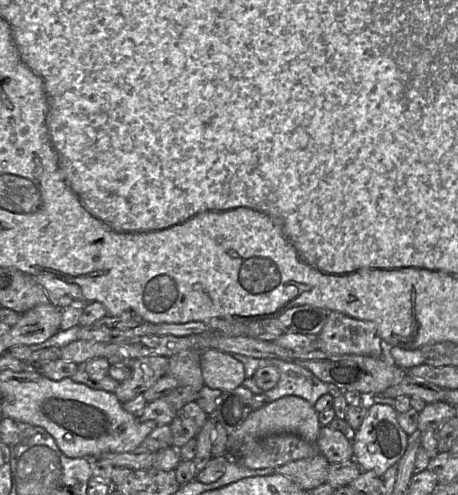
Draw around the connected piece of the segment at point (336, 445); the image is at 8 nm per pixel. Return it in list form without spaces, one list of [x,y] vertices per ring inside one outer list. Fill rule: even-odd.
[[[321,426],[316,445],[329,463],[340,463],[354,457],[352,441],[329,426]]]

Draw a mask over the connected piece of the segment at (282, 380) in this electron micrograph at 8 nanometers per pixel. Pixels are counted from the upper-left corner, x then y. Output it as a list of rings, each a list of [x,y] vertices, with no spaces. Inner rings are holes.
[[[232,354],[245,369],[245,378],[253,377],[256,370],[266,366],[274,366],[280,373],[278,383],[270,390],[263,391],[265,397],[277,400],[284,396],[297,396],[315,405],[317,400],[328,393],[328,383],[318,379],[310,370],[281,359],[253,358],[241,354]]]

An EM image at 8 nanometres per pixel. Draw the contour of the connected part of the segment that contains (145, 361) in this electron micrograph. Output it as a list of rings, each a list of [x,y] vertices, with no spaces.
[[[145,356],[130,362],[130,376],[120,382],[114,392],[121,403],[145,392],[160,377],[166,374],[169,357]]]

